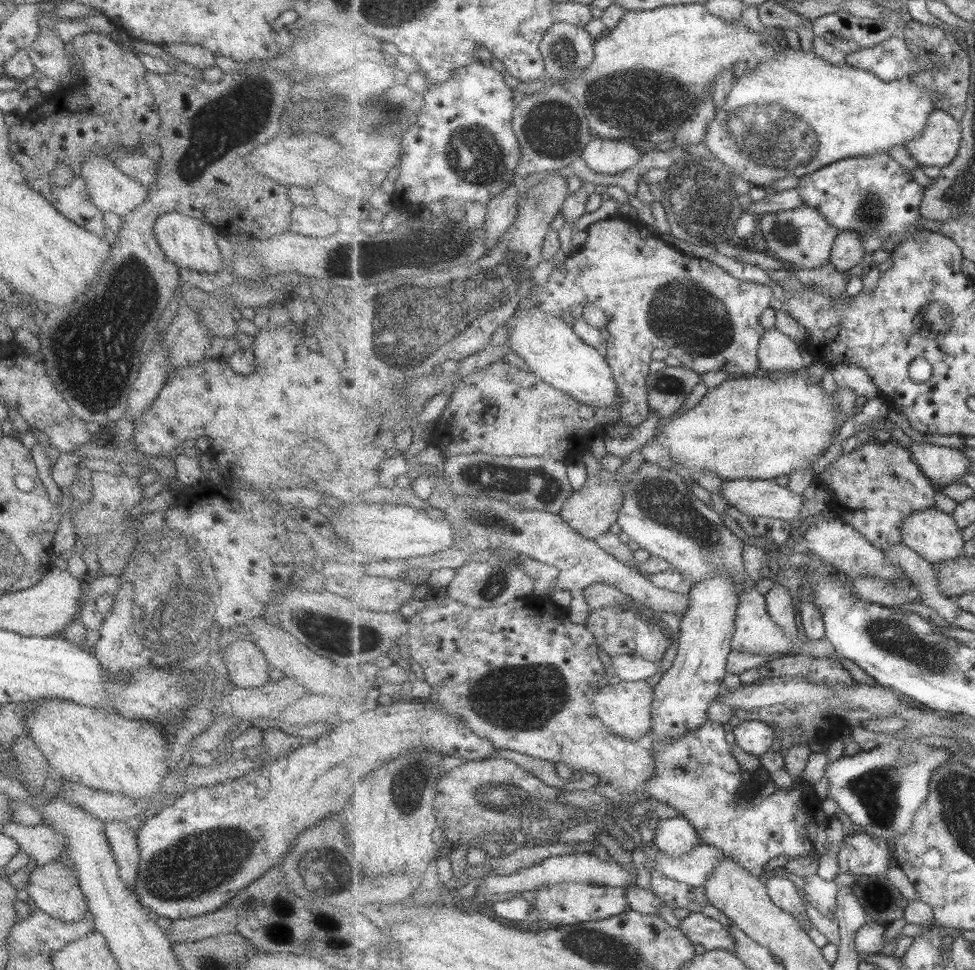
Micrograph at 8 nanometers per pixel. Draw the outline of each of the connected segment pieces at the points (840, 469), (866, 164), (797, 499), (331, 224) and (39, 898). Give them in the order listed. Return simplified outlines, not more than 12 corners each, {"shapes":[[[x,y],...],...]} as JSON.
{"shapes":[[[892,439],[817,479],[829,508],[883,551],[939,490]],[[887,152],[839,160],[799,192],[867,253],[920,232],[926,189]],[[773,479],[727,481],[722,494],[746,516],[789,523],[806,502]],[[293,206],[290,231],[303,236],[329,236],[337,220],[323,210]],[[35,864],[24,890],[35,907],[80,921],[87,903],[71,869]]]}

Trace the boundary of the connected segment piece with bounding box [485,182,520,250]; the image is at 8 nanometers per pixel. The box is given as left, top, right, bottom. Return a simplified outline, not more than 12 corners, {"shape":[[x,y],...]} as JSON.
{"shape":[[519,183],[487,204],[487,248],[511,228],[519,214]]}

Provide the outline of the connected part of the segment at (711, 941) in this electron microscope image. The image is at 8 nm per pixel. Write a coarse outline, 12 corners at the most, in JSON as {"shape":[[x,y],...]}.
{"shape":[[690,912],[681,931],[706,951],[734,953],[736,939],[714,918]]}

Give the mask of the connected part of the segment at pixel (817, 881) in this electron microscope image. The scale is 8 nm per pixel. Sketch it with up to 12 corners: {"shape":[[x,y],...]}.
{"shape":[[817,874],[803,876],[808,902],[836,916],[840,887]]}

